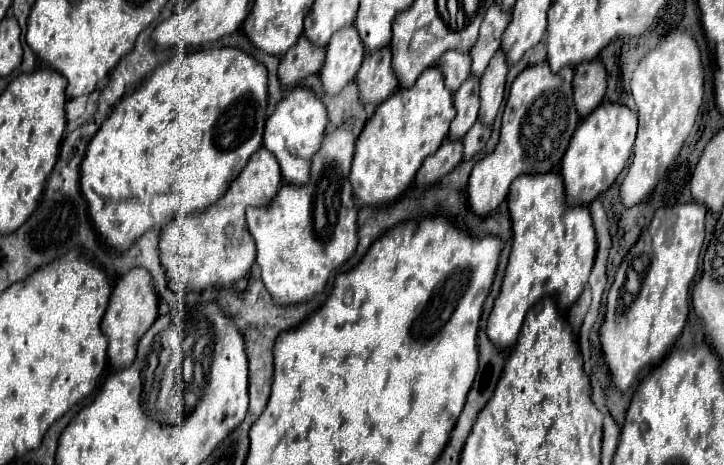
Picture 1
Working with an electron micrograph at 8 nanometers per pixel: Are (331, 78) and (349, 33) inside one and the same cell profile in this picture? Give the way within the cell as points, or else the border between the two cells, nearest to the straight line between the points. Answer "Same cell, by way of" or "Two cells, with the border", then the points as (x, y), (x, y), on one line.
Same cell, by way of (336, 52)

